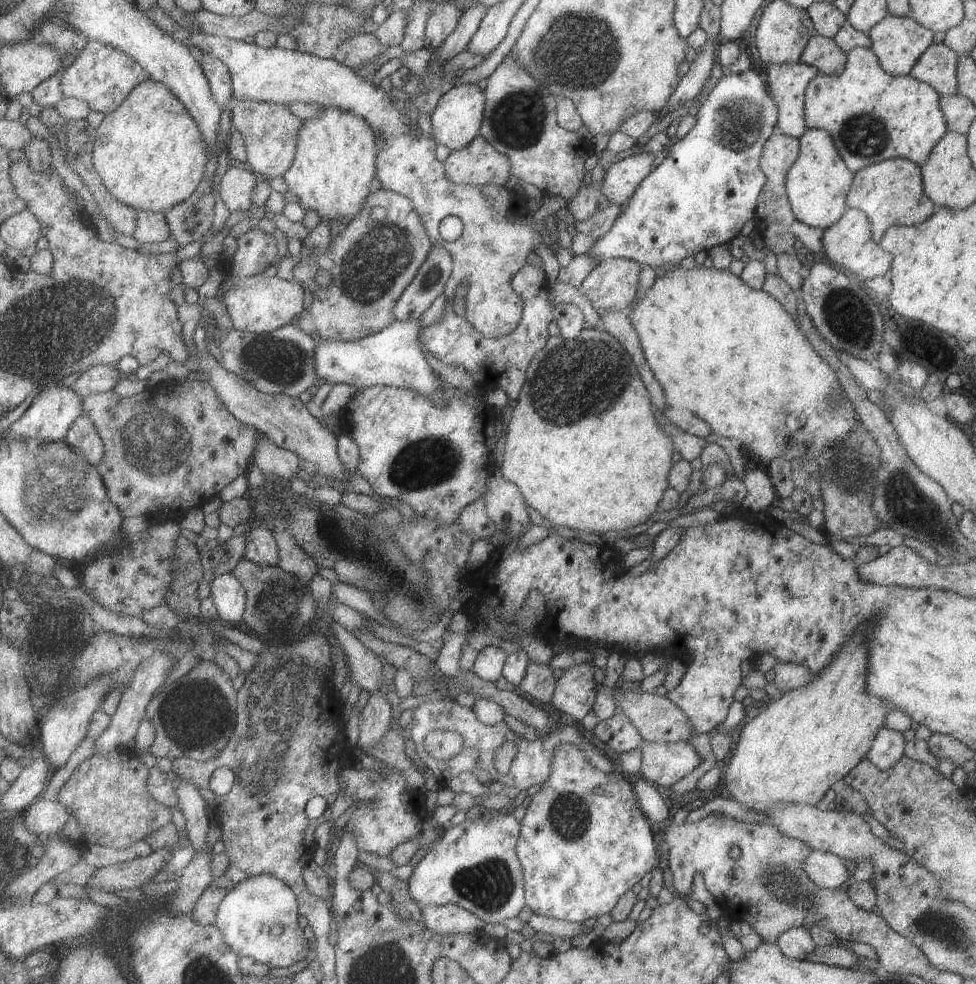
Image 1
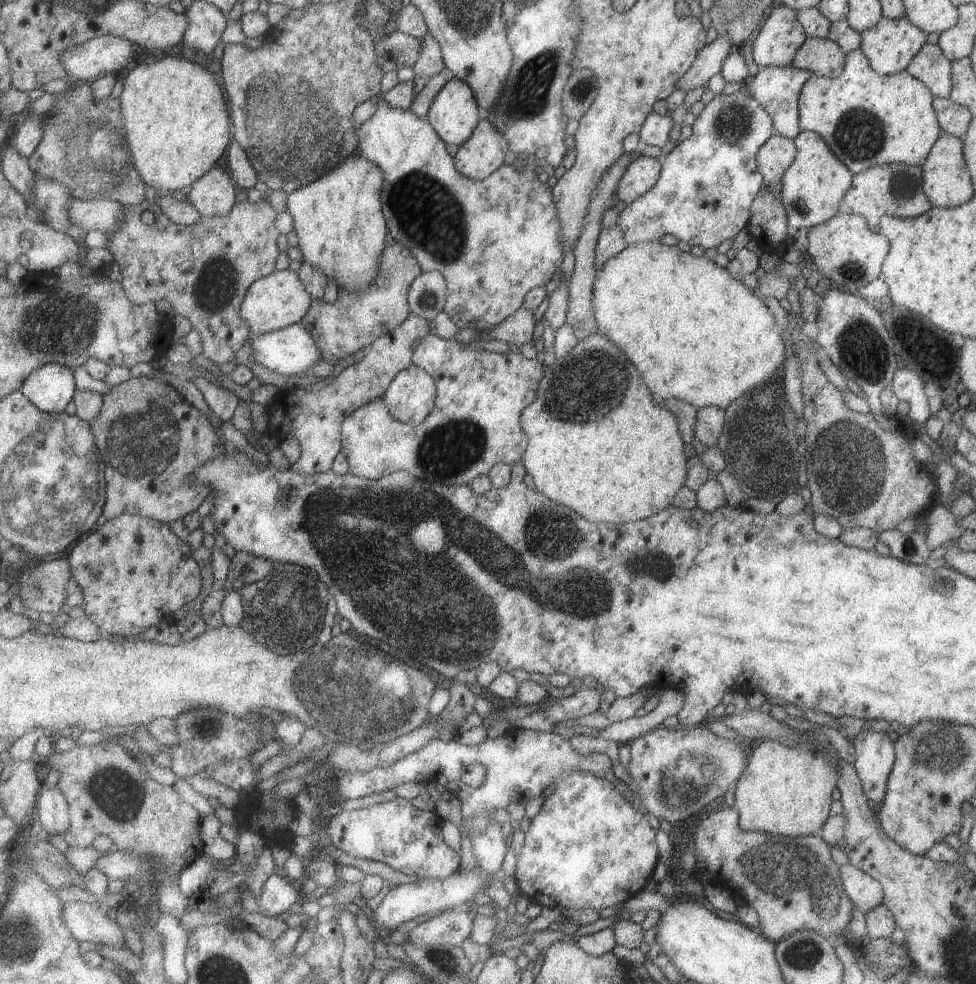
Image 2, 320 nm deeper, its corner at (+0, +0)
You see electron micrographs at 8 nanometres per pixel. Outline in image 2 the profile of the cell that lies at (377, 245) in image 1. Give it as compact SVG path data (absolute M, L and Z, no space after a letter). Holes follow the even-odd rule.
M390 238L389 246L382 256L380 273L370 287L355 293L339 289L337 300L333 304L314 300L312 309L301 323L316 338L320 349L324 351L325 360L333 365L337 364L357 350L371 346L381 336L391 333L412 315L408 296L413 281L423 273L412 250Z

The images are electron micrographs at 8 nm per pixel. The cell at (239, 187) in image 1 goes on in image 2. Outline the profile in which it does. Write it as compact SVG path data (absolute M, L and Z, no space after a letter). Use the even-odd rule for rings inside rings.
M213 167L204 177L196 180L187 190L188 200L202 214L203 217L224 217L232 213L232 208L237 204L237 194L241 191L223 168Z

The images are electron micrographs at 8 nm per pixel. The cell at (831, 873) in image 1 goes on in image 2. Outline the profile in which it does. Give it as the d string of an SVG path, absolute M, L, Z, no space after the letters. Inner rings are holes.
M841 865L839 878L853 908L868 913L882 904L882 886L856 866Z

